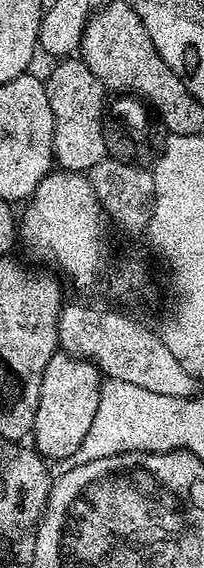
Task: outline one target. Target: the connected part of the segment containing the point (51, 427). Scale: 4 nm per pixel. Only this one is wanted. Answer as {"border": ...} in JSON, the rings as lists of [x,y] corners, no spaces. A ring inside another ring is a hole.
{"border":[[[58,350],[46,362],[46,374],[42,374],[42,390],[38,398],[38,414],[34,418],[30,436],[34,447],[41,456],[52,460],[64,460],[75,457],[90,422],[94,422],[94,413],[98,411],[98,398],[102,373],[91,360],[80,360]]]}

